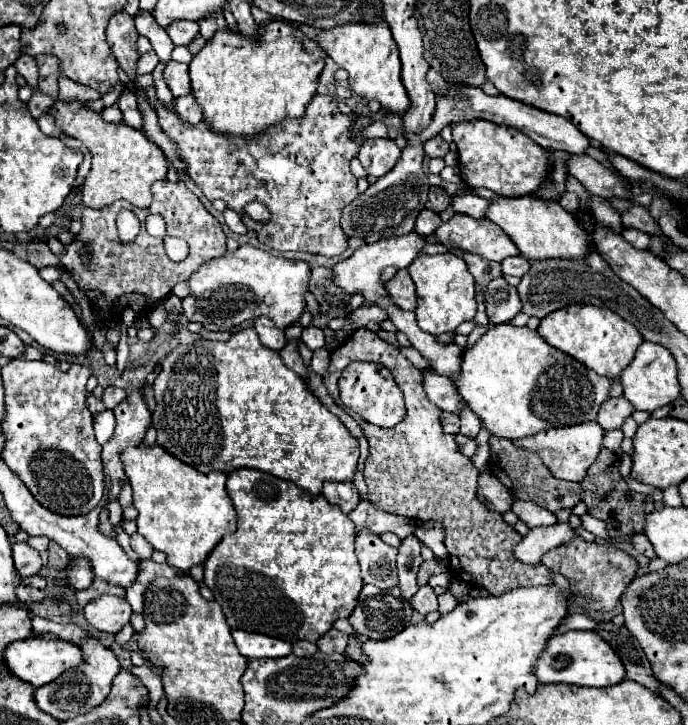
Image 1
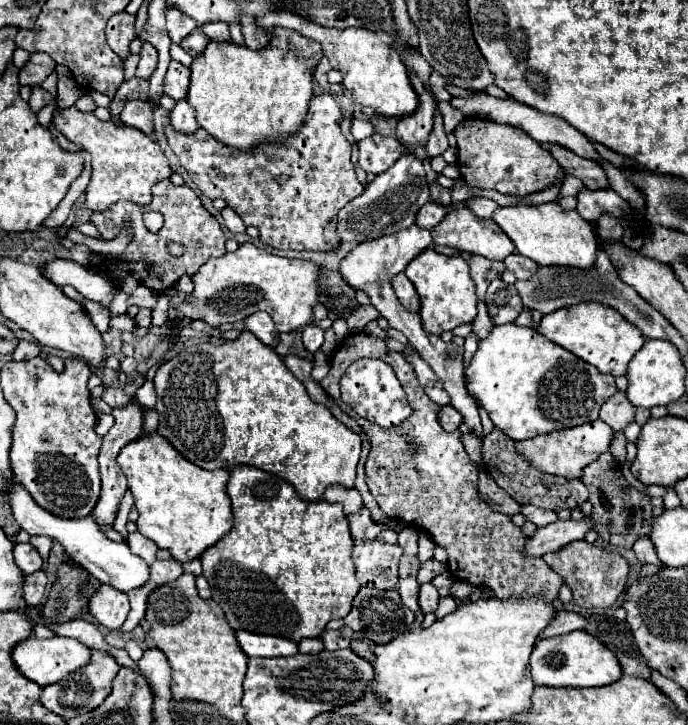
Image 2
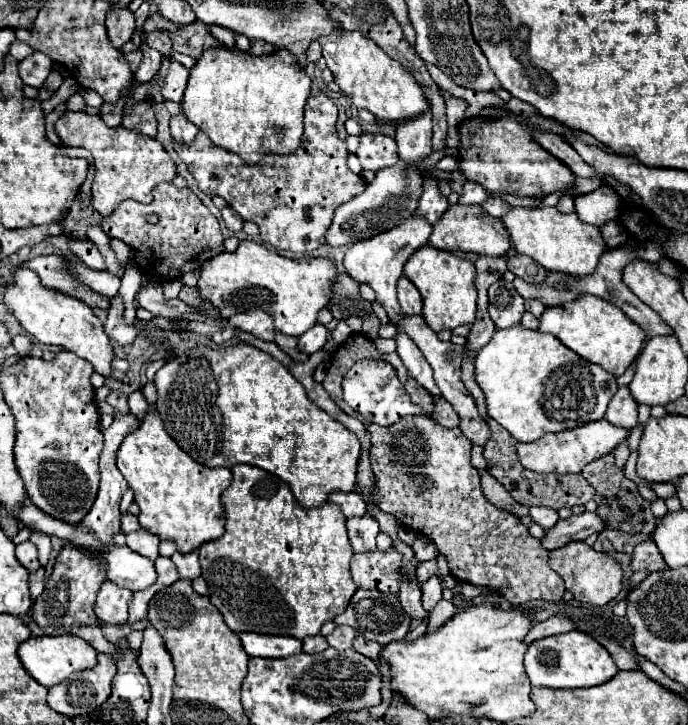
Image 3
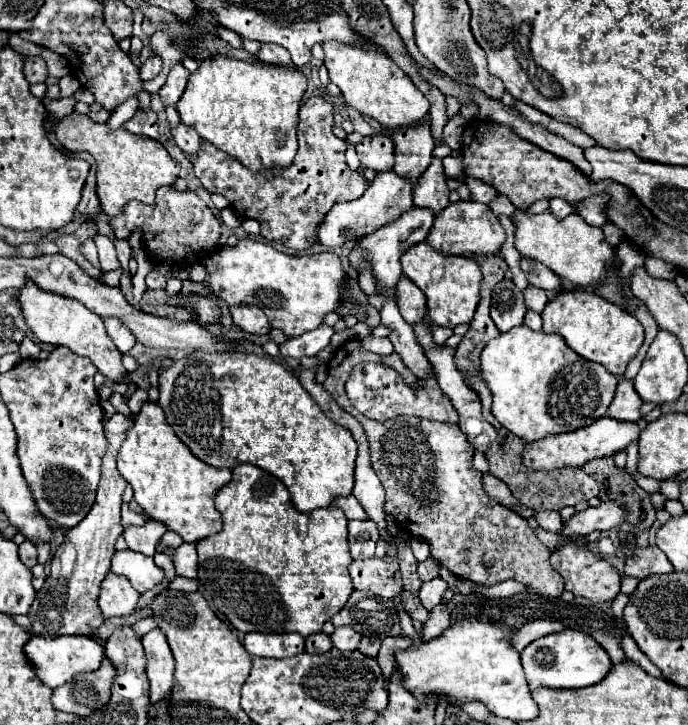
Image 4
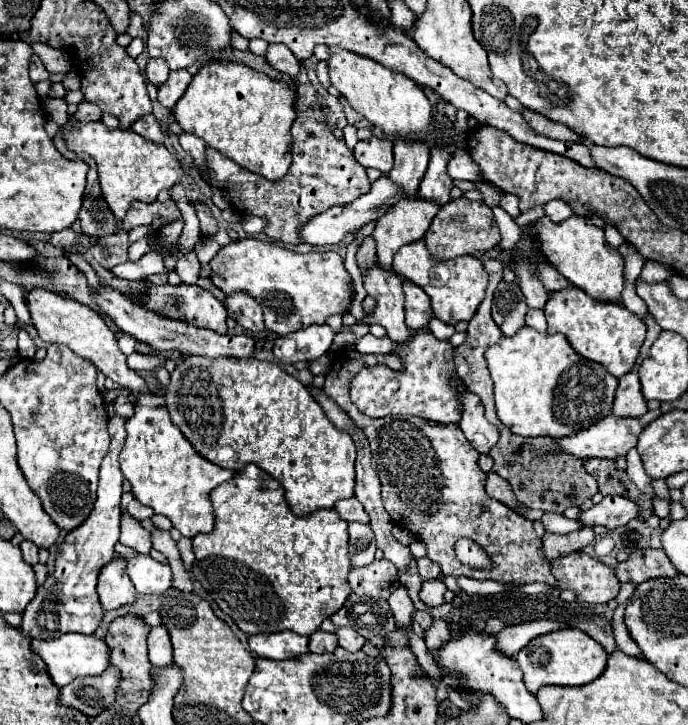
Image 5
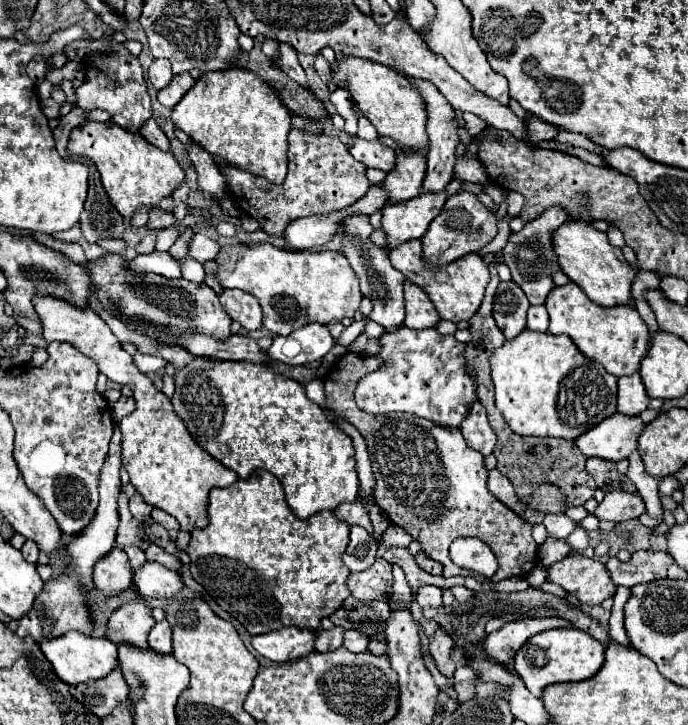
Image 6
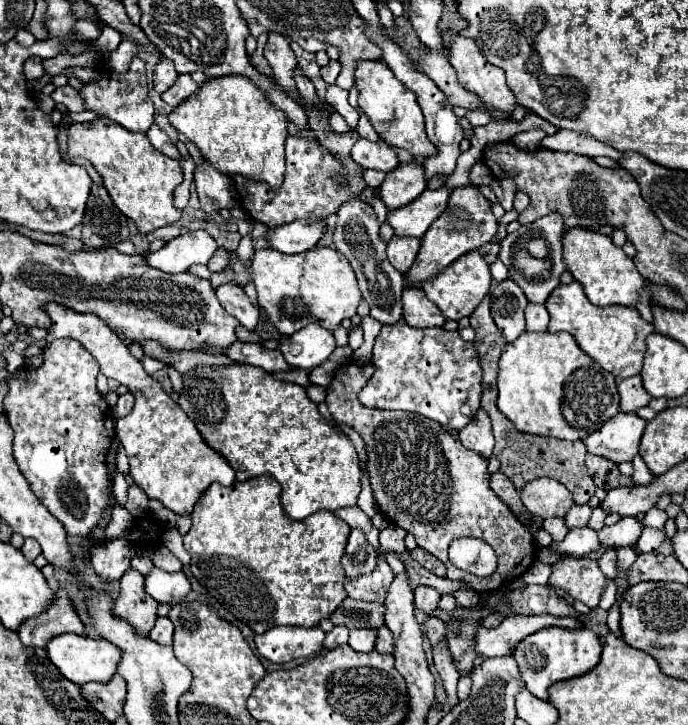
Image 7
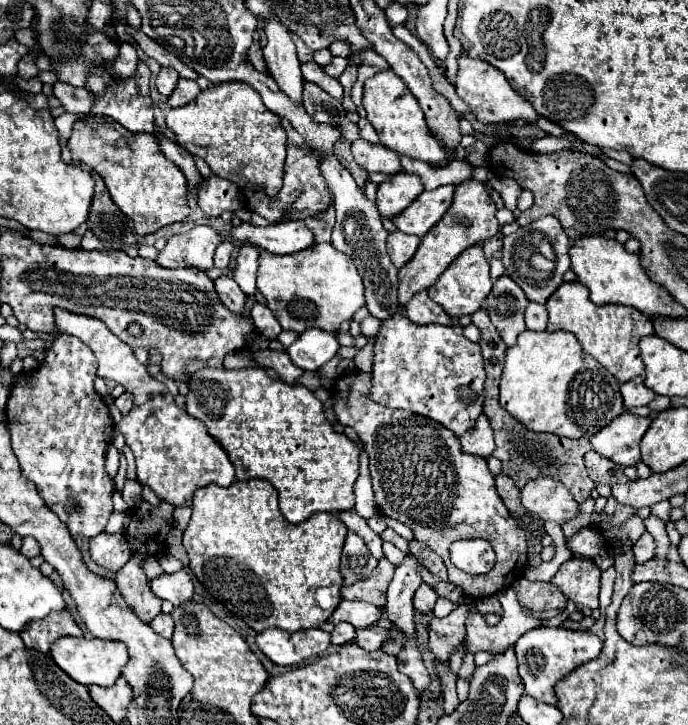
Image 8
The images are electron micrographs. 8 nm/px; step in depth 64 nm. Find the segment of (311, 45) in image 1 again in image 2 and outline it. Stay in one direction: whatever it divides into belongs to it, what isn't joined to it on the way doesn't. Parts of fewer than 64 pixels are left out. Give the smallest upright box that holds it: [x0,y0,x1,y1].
[188,28,322,150]

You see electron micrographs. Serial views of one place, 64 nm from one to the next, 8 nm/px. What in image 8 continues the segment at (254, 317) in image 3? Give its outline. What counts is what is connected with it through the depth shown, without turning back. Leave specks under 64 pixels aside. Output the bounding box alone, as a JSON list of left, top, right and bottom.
[214,276,250,318]

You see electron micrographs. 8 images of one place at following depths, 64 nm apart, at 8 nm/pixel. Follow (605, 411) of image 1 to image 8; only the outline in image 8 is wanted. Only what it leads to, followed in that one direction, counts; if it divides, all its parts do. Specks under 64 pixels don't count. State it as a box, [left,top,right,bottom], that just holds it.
[620,376,656,410]

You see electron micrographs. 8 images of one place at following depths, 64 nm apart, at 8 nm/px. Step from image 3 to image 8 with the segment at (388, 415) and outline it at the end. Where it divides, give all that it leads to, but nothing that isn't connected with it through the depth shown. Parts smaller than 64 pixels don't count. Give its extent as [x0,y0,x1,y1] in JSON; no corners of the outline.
[368,314,484,436]

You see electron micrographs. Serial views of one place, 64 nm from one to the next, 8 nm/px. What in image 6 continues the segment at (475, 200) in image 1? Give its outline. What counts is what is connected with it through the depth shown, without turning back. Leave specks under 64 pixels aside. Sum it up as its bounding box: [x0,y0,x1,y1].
[506,192,524,216]

